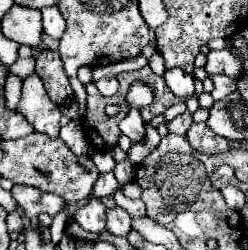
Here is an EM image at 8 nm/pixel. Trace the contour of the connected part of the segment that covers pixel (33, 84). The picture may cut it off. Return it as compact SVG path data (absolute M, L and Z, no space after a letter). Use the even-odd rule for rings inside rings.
M34 74L24 80L18 112L24 114L24 118L34 126L34 130L48 134L50 138L58 138L62 112L48 98L42 80Z

